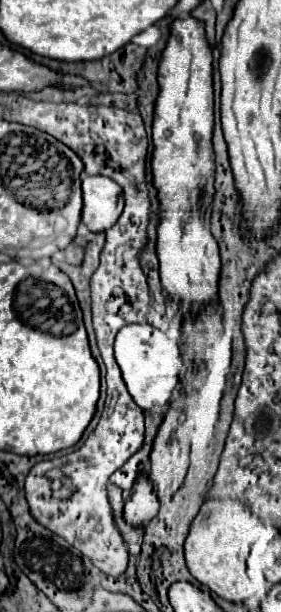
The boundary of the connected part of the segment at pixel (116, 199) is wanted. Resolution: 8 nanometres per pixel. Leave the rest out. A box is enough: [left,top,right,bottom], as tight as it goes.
[83,176,123,232]

